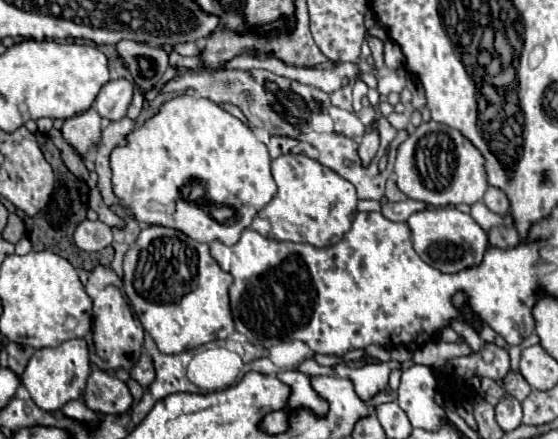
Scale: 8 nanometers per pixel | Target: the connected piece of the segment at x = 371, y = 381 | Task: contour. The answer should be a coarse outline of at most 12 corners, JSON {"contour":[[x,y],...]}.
{"contour":[[395,361],[359,369],[335,365],[337,377],[349,377],[361,399],[387,387]]}

